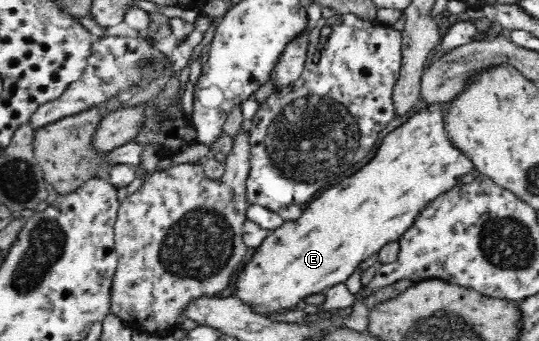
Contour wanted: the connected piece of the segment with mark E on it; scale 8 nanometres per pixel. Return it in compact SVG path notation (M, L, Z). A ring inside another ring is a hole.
M433 104L433 107L413 115L407 123L383 138L379 151L363 169L342 179L331 189L323 190L316 199L309 201L296 221L284 221L278 229L271 230L263 243L255 248L249 263L243 265L242 273L237 277L239 281L229 296L239 298L251 308L251 312L265 318L283 309L291 311L292 307L302 306L303 300L310 295L324 293L331 286L344 284L361 261L373 257L383 245L398 241L431 201L454 189L459 177L473 171L473 162L447 138L441 122L443 113L445 104Z

